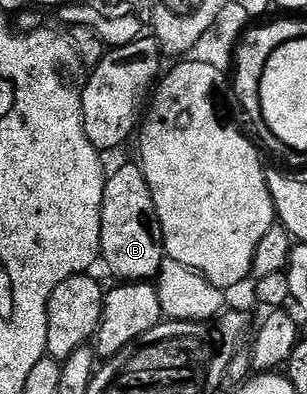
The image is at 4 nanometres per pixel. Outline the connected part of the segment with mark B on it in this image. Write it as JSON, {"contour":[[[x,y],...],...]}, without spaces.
{"contour":[[[138,163],[123,164],[115,173],[106,177],[103,185],[103,205],[101,206],[101,246],[99,247],[102,263],[107,263],[107,268],[116,277],[119,282],[151,282],[159,275],[159,268],[163,265],[165,253],[163,250],[163,231],[161,230],[161,222],[157,218],[157,210],[153,206],[153,194],[149,190],[149,182],[145,182],[145,174],[142,167]]]}

